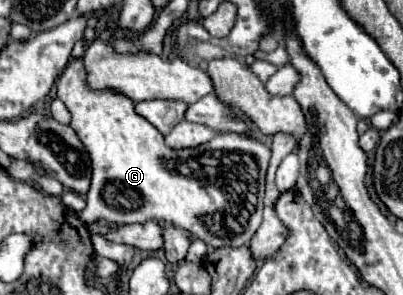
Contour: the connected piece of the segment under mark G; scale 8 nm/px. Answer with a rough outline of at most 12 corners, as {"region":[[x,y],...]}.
{"region":[[57,98],[91,156],[85,224],[165,220],[207,246],[261,226],[265,144],[221,132],[181,152],[135,102]]}

